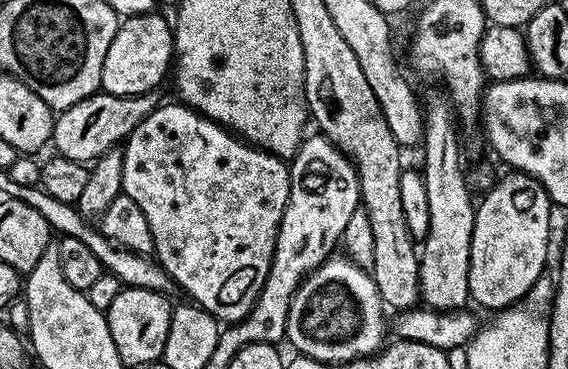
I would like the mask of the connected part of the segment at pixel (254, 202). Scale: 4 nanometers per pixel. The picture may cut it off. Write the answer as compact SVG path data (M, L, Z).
M165 102L163 105L155 107L128 135L123 144L124 153L124 190L123 194L128 195L138 204L138 209L146 213L146 221L150 225L150 233L154 237L155 258L166 274L172 279L177 288L181 287L189 295L191 302L197 307L214 316L214 318L224 325L231 325L242 321L250 313L262 285L266 281L266 273L272 264L272 254L276 248L276 238L280 222L284 216L284 210L290 197L290 177L292 176L289 164L279 155L274 155L270 151L265 151L229 131L227 127L221 127L212 119L206 119L199 115L191 107L179 102Z

